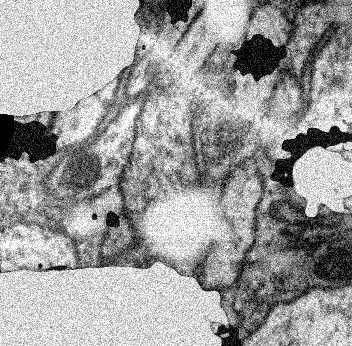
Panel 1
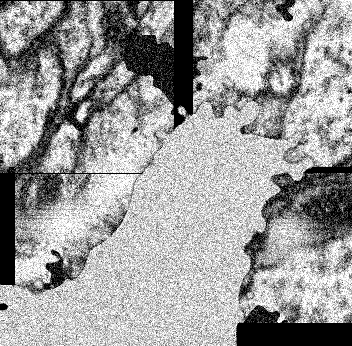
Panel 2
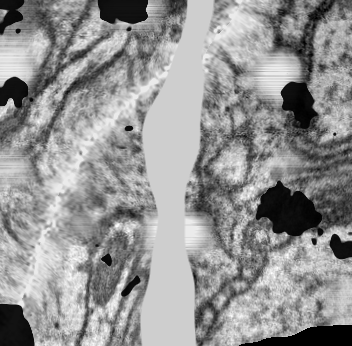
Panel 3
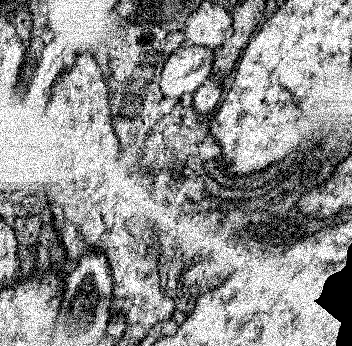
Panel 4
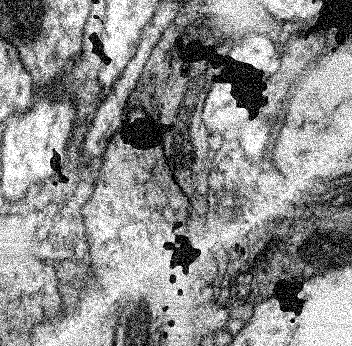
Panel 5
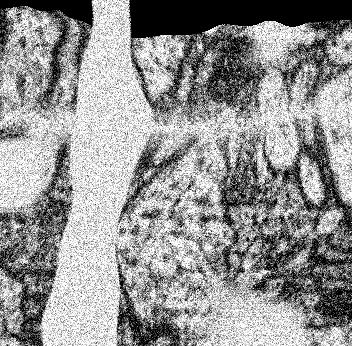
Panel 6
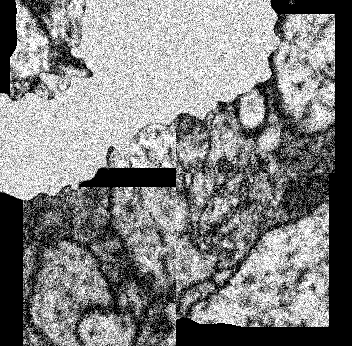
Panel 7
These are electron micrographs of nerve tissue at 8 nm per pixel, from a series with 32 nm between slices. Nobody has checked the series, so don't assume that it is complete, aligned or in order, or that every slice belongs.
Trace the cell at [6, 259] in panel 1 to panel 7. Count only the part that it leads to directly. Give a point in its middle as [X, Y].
[68, 281]

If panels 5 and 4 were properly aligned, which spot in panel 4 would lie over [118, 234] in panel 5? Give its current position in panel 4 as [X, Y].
[75, 190]

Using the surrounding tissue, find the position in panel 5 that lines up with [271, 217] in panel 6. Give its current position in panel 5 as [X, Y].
[216, 180]

